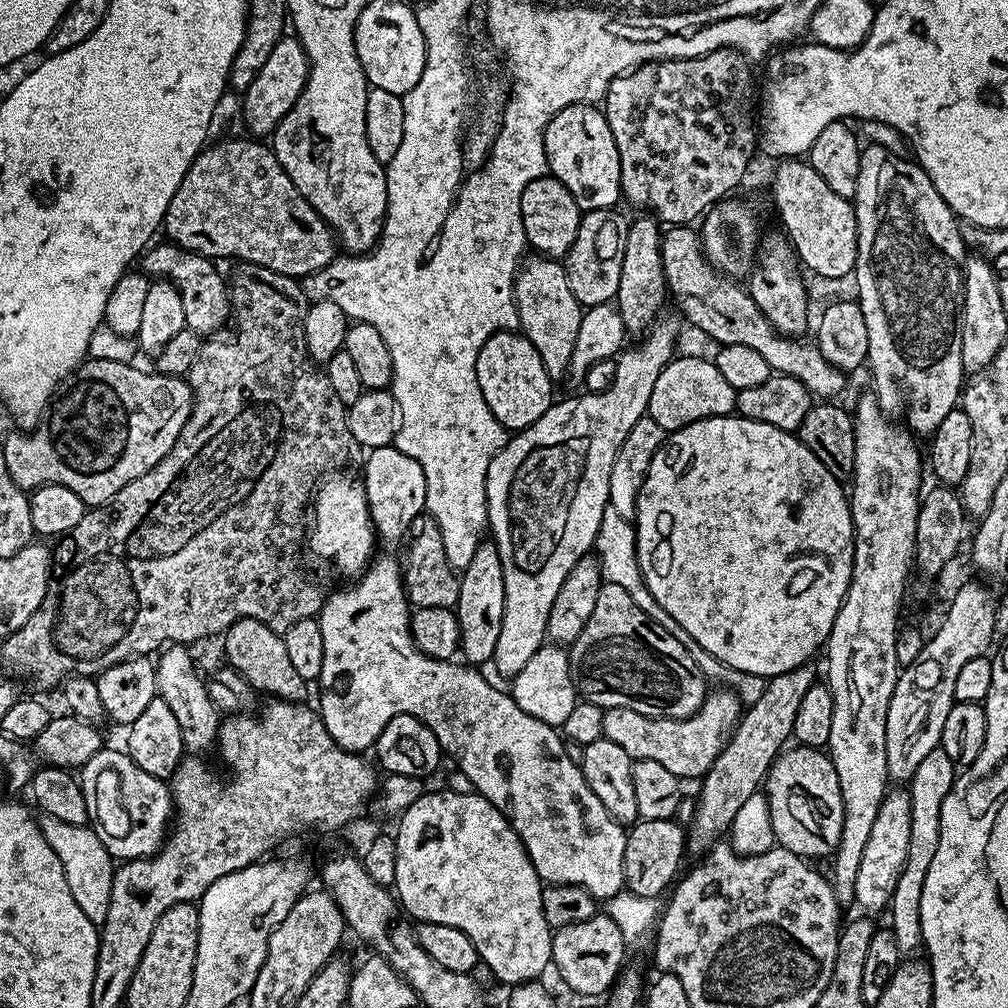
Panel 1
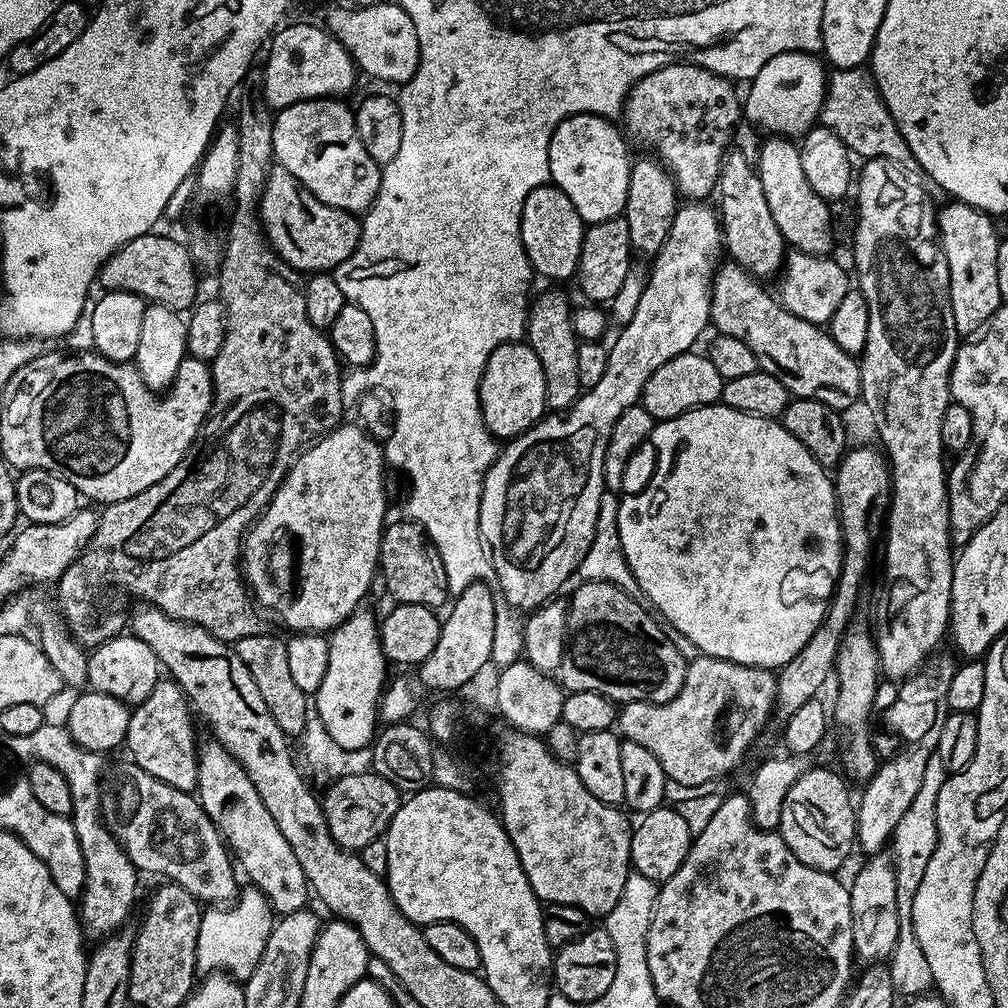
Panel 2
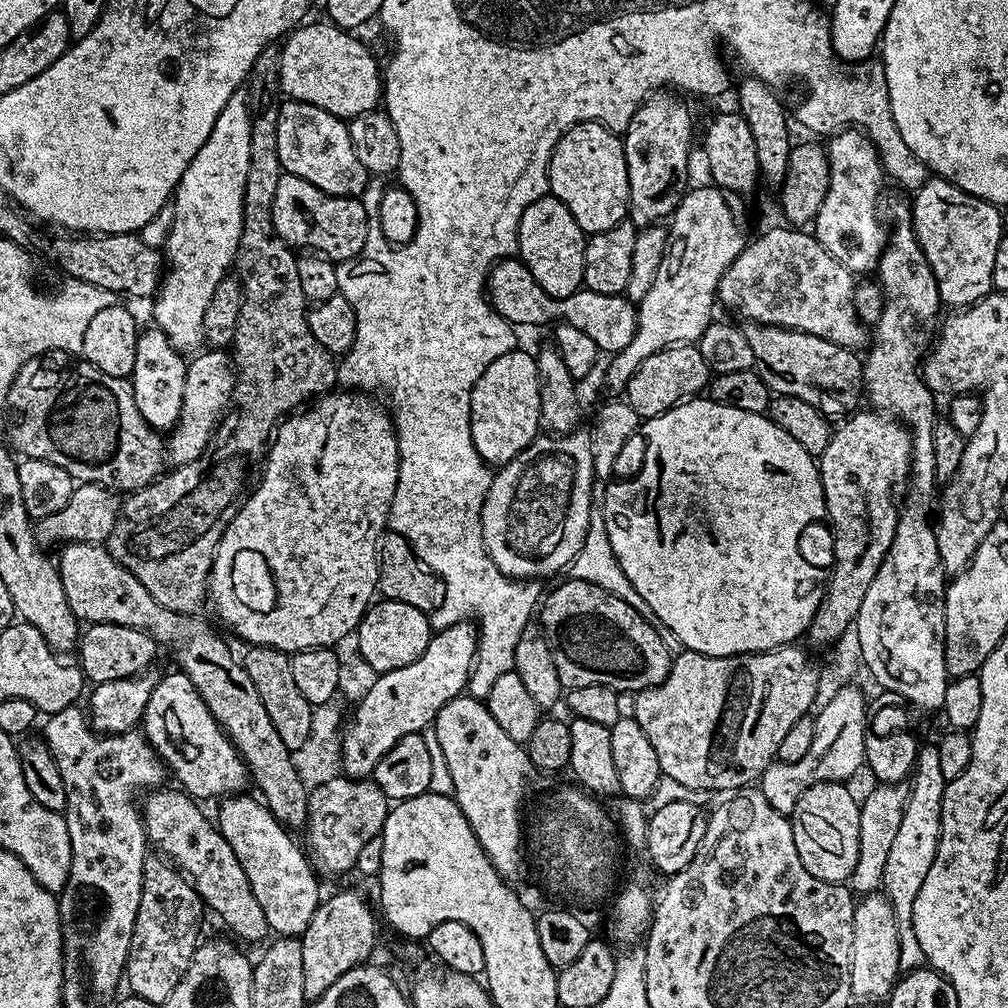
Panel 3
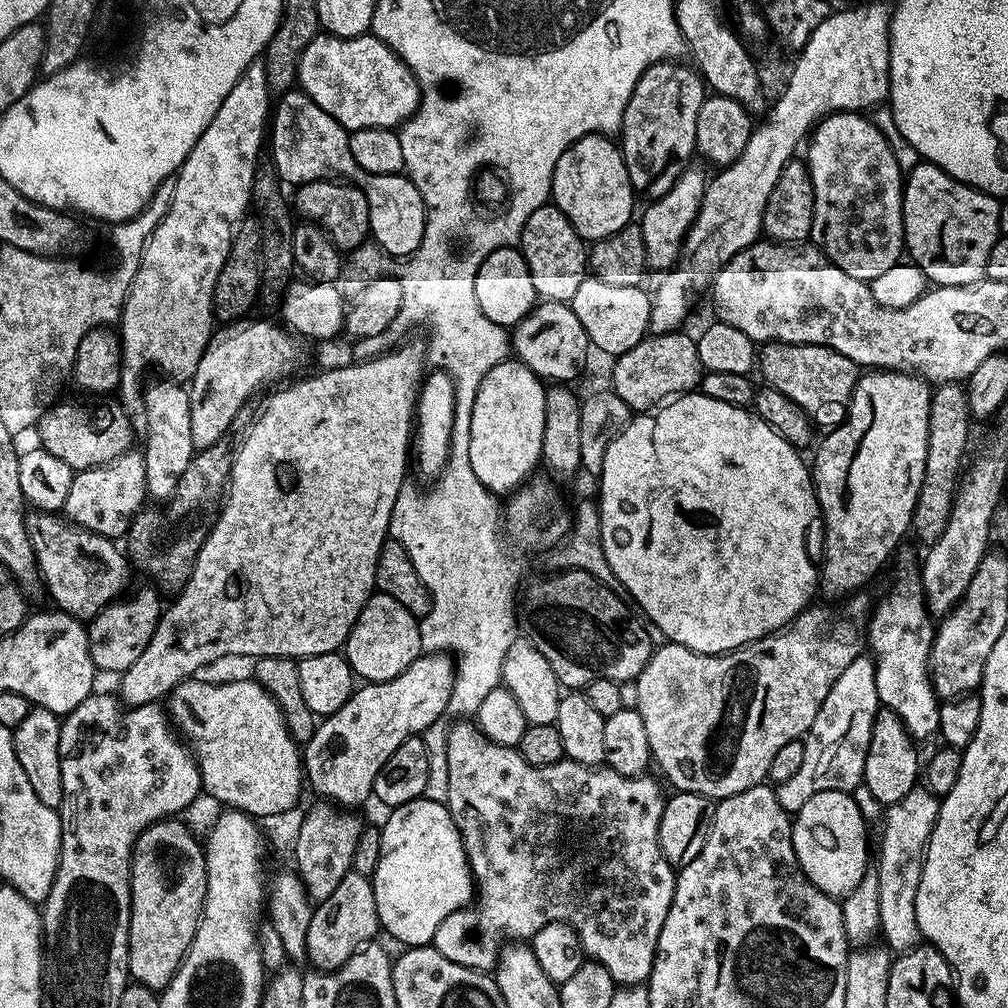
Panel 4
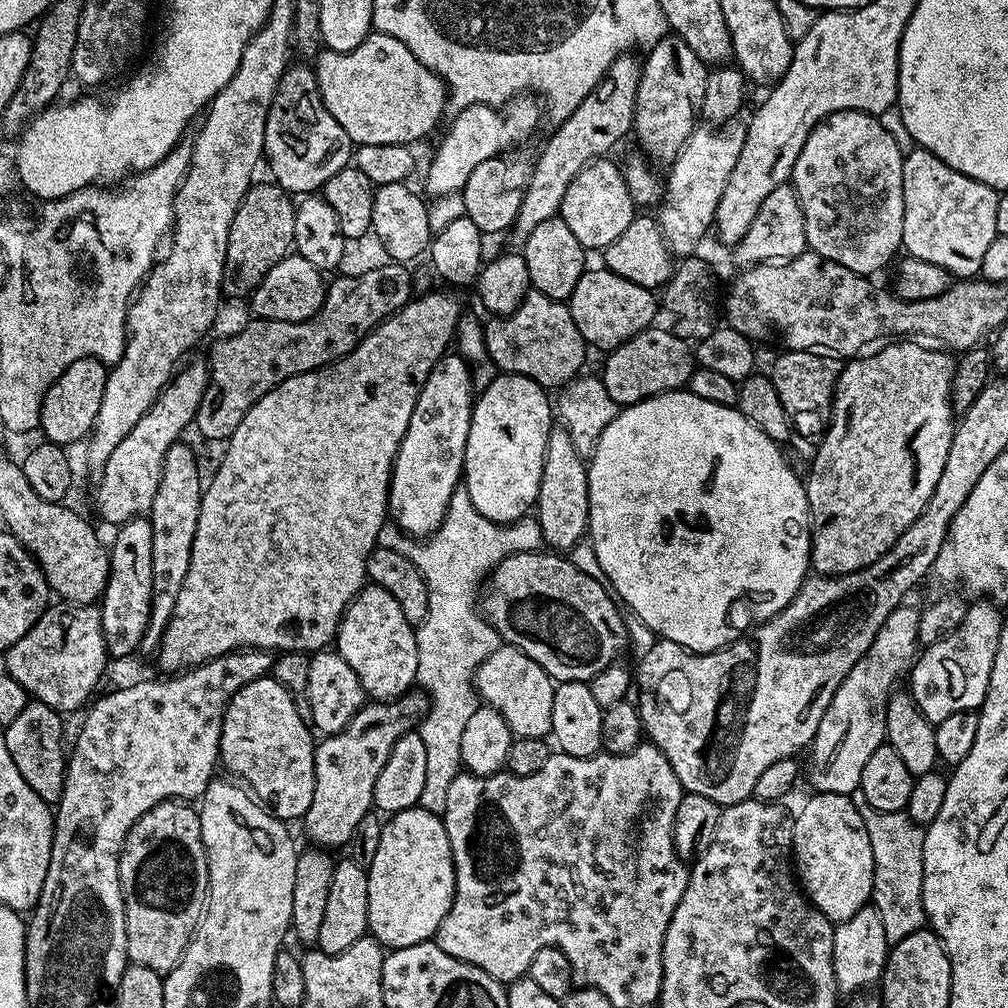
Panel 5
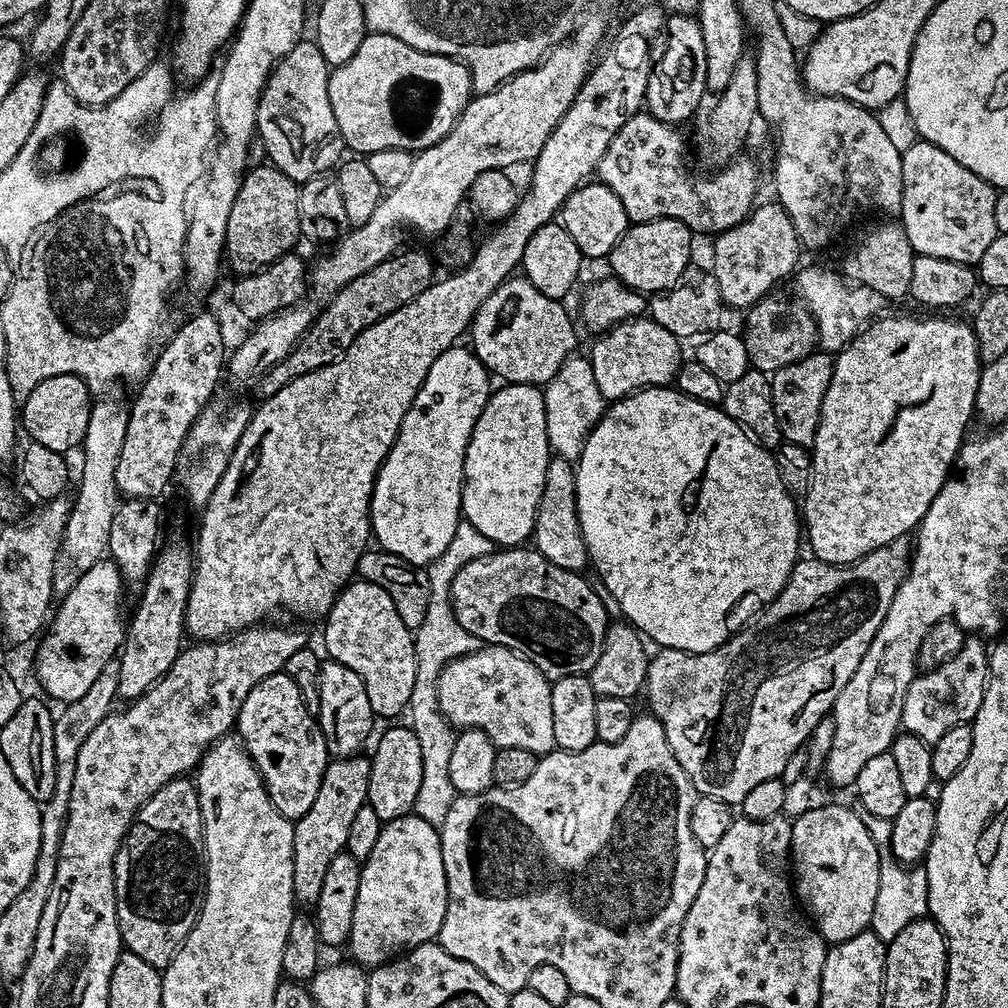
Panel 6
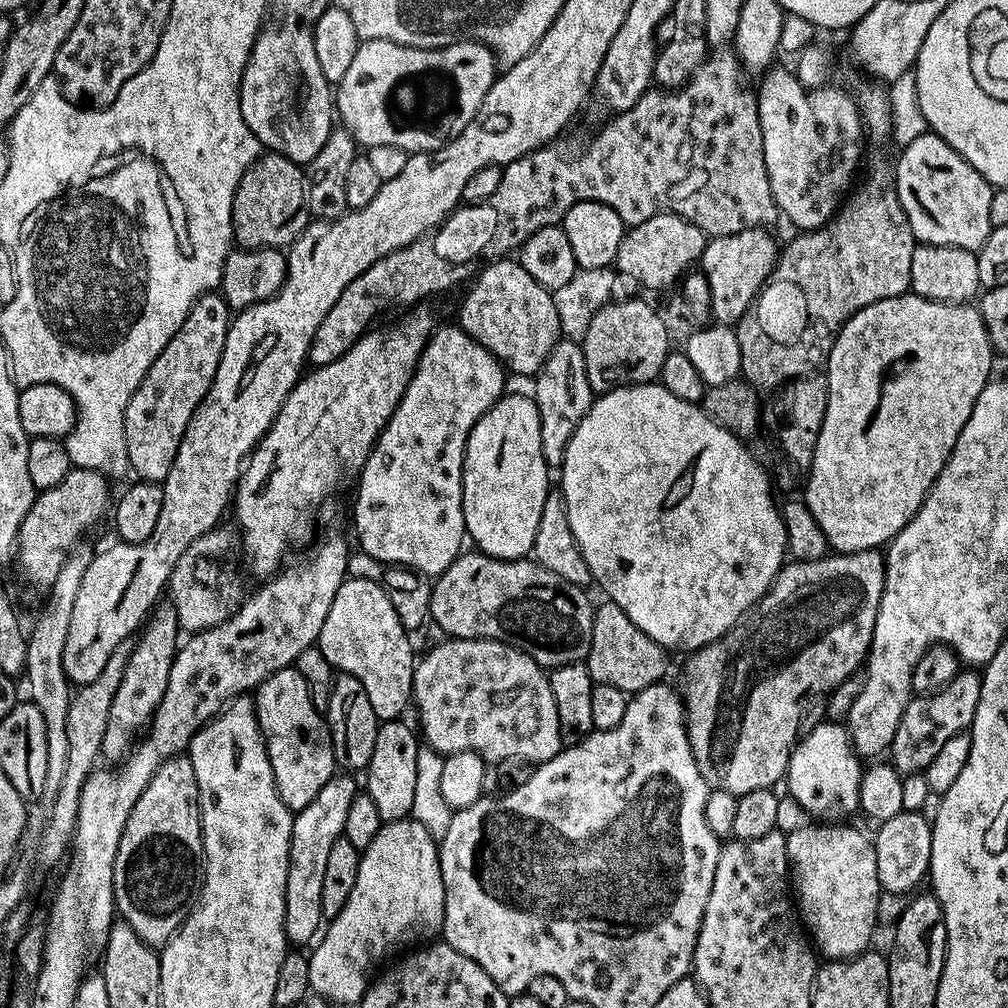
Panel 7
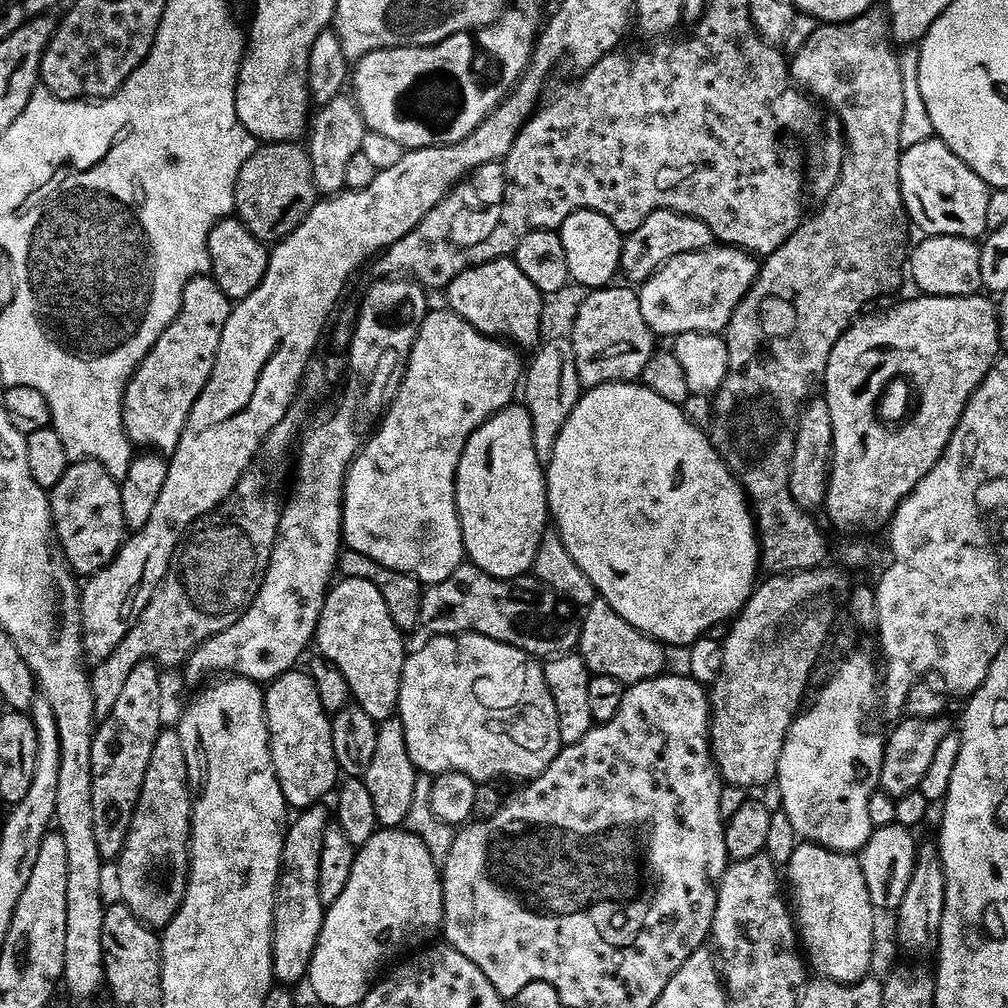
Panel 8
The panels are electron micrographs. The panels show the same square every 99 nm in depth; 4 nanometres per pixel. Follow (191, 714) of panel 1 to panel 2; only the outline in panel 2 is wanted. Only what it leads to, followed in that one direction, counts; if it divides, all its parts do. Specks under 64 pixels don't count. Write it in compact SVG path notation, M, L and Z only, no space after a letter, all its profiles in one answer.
M212 738L209 741L198 748L196 778L200 805L224 837L242 872L244 867L245 874L252 879L249 881L263 892L273 909L280 914L301 911L310 897L310 885L294 850L290 850L290 842L282 838L278 822L270 818L270 810L266 810L243 766L228 755L219 740Z

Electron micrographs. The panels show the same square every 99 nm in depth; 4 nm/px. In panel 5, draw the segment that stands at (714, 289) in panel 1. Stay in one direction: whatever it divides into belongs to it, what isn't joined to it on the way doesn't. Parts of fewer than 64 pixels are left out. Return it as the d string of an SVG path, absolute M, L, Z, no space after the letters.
M816 350L782 352L770 369L774 390L778 390L778 398L782 398L782 410L786 410L797 437L819 441L832 418L832 400L836 396L841 361L835 355L821 354Z

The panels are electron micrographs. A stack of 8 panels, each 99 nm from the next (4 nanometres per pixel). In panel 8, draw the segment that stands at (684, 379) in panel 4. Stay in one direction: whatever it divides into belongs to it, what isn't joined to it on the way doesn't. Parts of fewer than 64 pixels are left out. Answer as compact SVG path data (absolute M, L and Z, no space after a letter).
M605 286L591 289L581 302L581 308L574 320L570 337L574 346L574 366L578 366L578 378L585 389L599 384L635 381L642 374L642 366L650 362L650 354L654 350L654 337L650 326L646 326L646 318L642 318L639 295L633 289L631 292L628 288L616 287Z

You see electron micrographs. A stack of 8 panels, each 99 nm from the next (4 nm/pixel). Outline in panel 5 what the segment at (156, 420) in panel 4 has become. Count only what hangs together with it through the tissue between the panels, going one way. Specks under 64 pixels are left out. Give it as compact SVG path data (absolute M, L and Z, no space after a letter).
M177 442L174 446L170 446L170 450L166 450L166 458L162 462L162 478L158 482L158 494L154 494L154 506L148 511L146 517L152 523L152 545L150 546L150 582L152 583L152 601L150 602L150 614L148 615L148 625L146 626L146 634L142 634L142 642L139 651L155 653L159 649L162 642L162 634L166 630L166 626L170 622L170 618L174 614L174 602L178 602L178 593L182 590L182 582L186 582L186 570L190 570L190 554L194 546L194 534L198 530L198 510L200 509L200 498L202 495L202 480L200 484L200 464L196 461L196 456L192 453L192 448L185 442Z

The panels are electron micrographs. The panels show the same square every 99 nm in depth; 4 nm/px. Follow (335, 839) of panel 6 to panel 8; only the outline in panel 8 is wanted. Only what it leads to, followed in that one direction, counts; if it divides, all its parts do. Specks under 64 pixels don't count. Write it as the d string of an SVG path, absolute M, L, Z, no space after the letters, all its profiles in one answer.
M323 803L312 804L308 808L297 811L291 817L284 834L282 854L278 858L280 876L276 880L276 901L274 902L274 922L270 926L270 972L276 976L281 985L296 986L308 974L310 958L314 954L314 946L318 942L318 934L322 930L325 905L318 898L318 858L322 858L322 838L330 823L330 812L324 809Z

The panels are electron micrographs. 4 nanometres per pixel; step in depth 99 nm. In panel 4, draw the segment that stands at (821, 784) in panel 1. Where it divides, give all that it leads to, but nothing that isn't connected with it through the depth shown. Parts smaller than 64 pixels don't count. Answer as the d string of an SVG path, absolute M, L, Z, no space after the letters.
M847 792L814 794L806 806L794 814L792 820L792 845L806 874L818 890L828 896L849 896L870 870L868 864L868 828L864 825L865 813L856 805L855 795Z

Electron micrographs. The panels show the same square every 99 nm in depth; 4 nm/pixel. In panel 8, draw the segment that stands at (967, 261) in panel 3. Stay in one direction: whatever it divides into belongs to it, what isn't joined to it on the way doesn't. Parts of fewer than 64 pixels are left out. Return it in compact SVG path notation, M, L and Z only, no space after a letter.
M938 138L914 142L914 146L901 151L900 189L907 219L913 225L916 223L921 233L980 238L989 231L986 226L988 184Z

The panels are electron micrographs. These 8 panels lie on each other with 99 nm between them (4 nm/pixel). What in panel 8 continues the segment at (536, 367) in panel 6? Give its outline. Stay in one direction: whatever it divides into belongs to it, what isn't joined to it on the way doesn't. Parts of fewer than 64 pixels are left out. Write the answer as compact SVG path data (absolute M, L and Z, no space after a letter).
M499 256L497 260L462 270L462 274L448 283L446 295L447 307L482 334L511 342L520 350L532 350L541 343L540 319L545 297L536 289L534 282L518 270L515 259Z

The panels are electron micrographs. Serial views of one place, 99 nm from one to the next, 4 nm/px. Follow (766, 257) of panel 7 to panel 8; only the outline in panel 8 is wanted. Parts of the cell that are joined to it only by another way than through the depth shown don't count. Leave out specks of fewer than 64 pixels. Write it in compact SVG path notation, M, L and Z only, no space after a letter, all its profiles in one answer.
M716 242L710 248L674 254L639 285L642 318L656 338L672 338L683 332L723 333L738 302L752 289L757 271L757 257L732 244Z

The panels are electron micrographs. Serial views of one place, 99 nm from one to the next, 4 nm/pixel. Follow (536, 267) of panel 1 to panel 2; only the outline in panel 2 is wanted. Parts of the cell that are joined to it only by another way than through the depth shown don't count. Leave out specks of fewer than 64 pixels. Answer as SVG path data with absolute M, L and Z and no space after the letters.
M548 292L531 301L526 329L526 343L538 354L542 362L542 374L546 382L545 405L553 413L560 414L571 408L582 391L578 378L578 350L580 344L572 324L573 309L556 292Z

